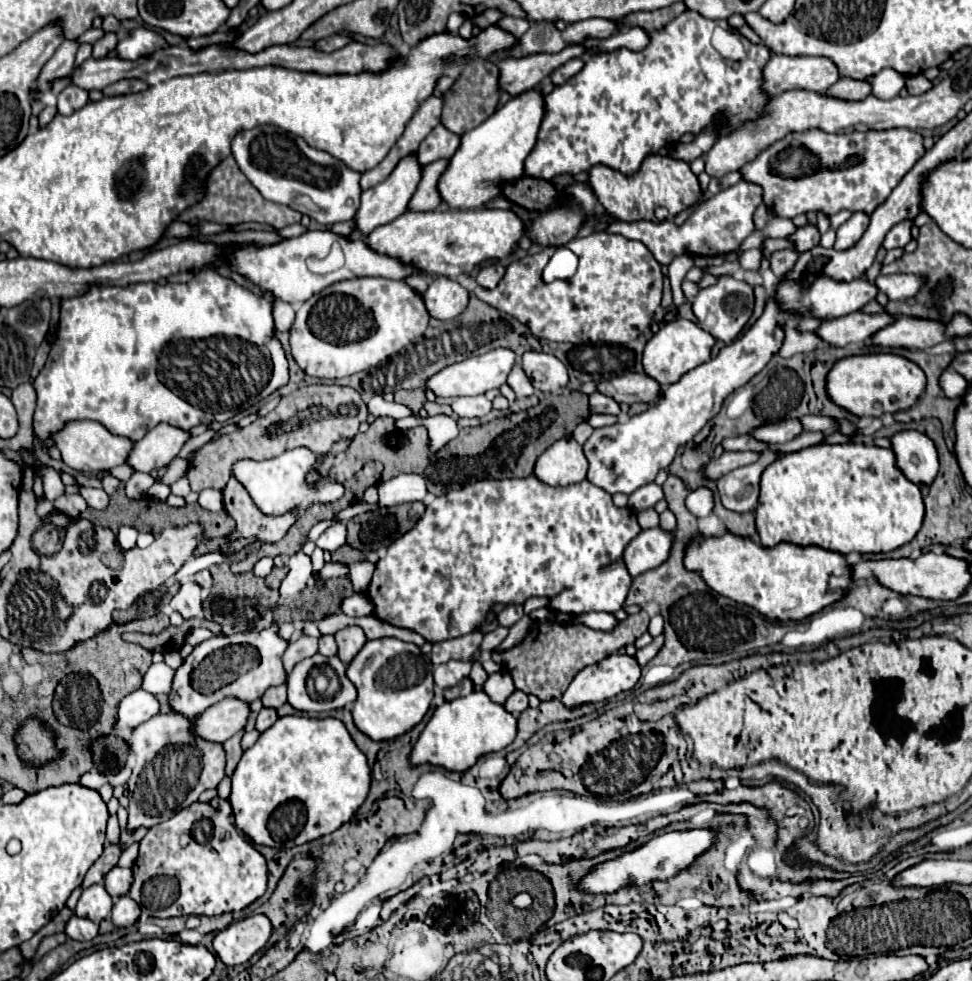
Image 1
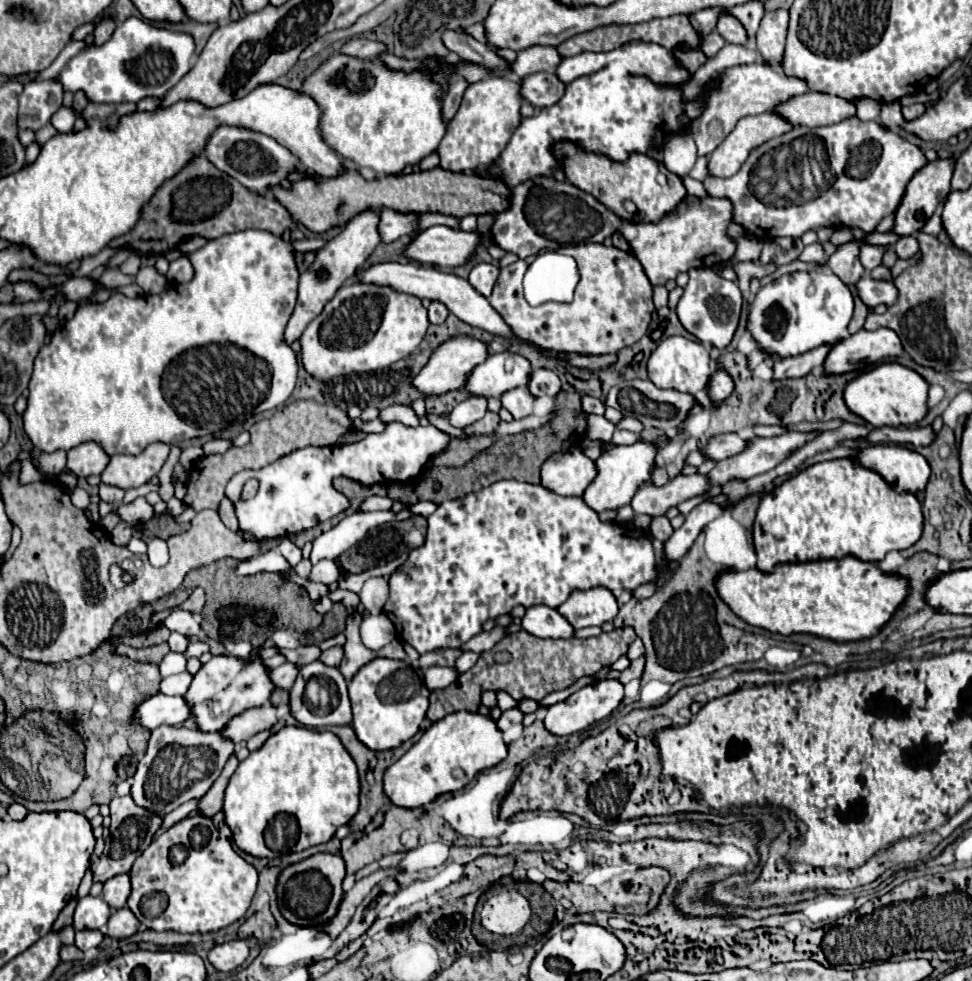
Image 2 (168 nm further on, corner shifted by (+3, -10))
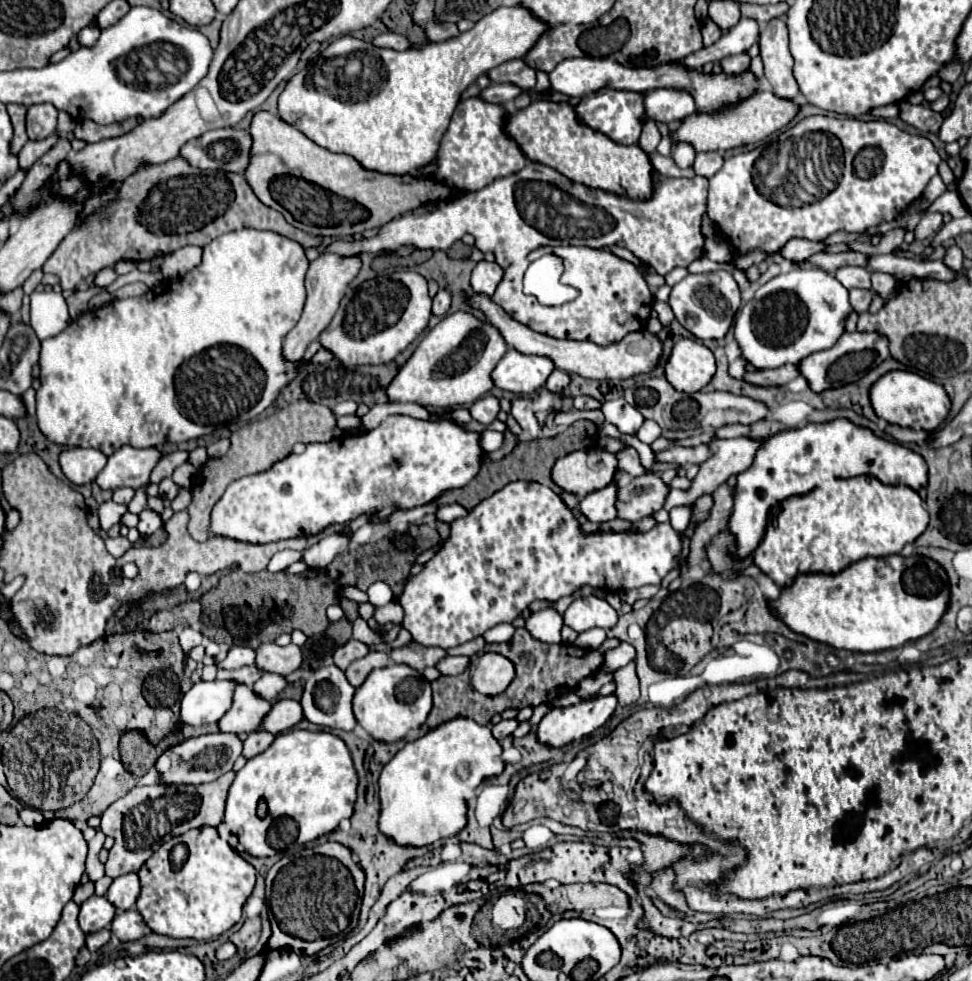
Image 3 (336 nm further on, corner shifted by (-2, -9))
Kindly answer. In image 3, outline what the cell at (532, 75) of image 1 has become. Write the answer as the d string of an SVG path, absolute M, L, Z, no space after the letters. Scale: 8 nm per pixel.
M481 97L459 101L451 117L451 125L441 139L441 149L437 151L439 169L435 171L435 177L445 179L459 191L477 191L493 183L495 179L521 171L527 163L527 157L517 141L505 131L507 117L509 113L503 105L487 103Z

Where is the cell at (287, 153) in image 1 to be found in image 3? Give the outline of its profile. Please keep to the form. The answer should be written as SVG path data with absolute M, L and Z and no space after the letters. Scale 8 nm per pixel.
M223 127L207 131L201 137L185 143L179 155L199 169L221 169L245 175L251 163L251 145L253 137L249 129Z

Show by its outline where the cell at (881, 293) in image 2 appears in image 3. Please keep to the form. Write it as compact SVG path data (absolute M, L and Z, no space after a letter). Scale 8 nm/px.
M851 289L849 291L849 301L857 313L865 313L869 309L873 297L875 297L873 289Z

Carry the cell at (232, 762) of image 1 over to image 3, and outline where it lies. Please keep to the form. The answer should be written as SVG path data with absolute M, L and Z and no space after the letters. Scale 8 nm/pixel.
M229 771L225 777L219 777L205 785L183 785L161 789L161 785L135 787L125 797L117 799L109 809L101 815L101 831L115 839L115 845L109 851L109 859L105 863L105 875L111 879L137 873L141 865L153 855L155 843L163 845L165 839L185 833L195 827L211 825L217 827L223 821L227 791L233 783L235 771Z

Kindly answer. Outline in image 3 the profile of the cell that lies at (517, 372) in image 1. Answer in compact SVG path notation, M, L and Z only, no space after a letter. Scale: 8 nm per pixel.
M515 397L511 399L511 415L517 419L517 423L531 435L531 437L539 437L541 427L537 423L537 417L531 409L531 399L527 397Z

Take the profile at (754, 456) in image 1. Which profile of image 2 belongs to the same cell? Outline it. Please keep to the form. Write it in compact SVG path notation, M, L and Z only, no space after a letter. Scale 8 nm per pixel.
M690 474L690 476L676 476L668 480L664 486L654 486L652 482L644 482L640 490L636 490L630 506L636 514L650 514L662 516L668 508L682 504L694 496L704 494L710 488L704 474Z

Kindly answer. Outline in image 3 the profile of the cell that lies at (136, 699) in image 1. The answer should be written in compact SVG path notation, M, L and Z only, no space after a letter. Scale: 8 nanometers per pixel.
M199 681L181 699L179 721L183 725L217 723L229 709L233 697L233 681Z

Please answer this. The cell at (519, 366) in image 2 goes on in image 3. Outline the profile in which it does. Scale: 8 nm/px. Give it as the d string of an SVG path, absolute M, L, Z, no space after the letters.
M509 349L491 373L495 387L511 393L533 393L555 369L547 357L525 355L517 349Z

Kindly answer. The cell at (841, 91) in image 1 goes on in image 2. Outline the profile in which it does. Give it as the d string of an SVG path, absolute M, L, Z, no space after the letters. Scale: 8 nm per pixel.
M806 92L780 106L774 106L772 112L780 114L792 126L826 126L836 124L840 120L852 118L856 114L856 106L844 98L820 94L820 92Z

